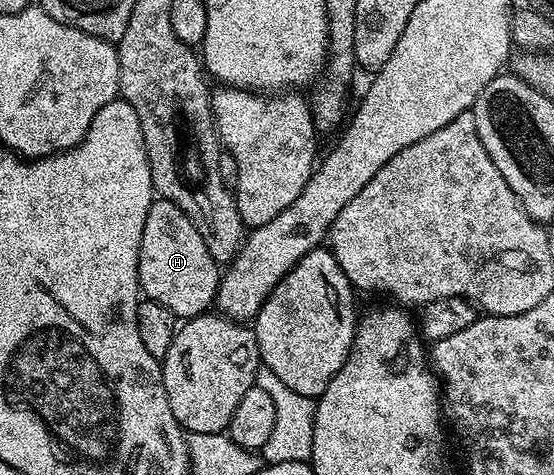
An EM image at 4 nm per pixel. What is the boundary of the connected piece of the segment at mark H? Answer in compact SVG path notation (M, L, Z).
M153 198L150 213L146 213L138 257L143 298L166 305L177 320L193 319L205 314L215 304L221 274L221 268L214 257L210 257L210 249L206 249L206 241L202 241L190 217L186 217L186 213L172 199Z

